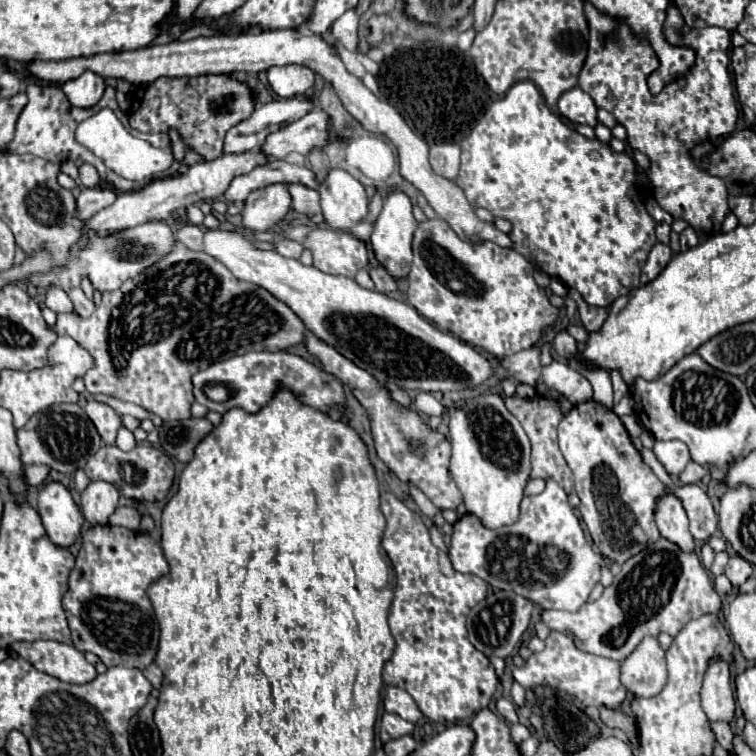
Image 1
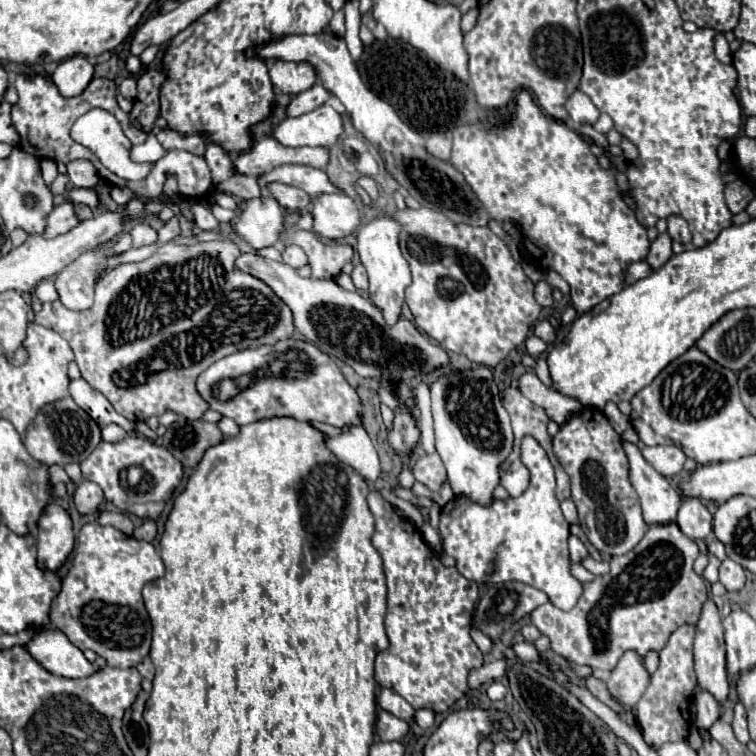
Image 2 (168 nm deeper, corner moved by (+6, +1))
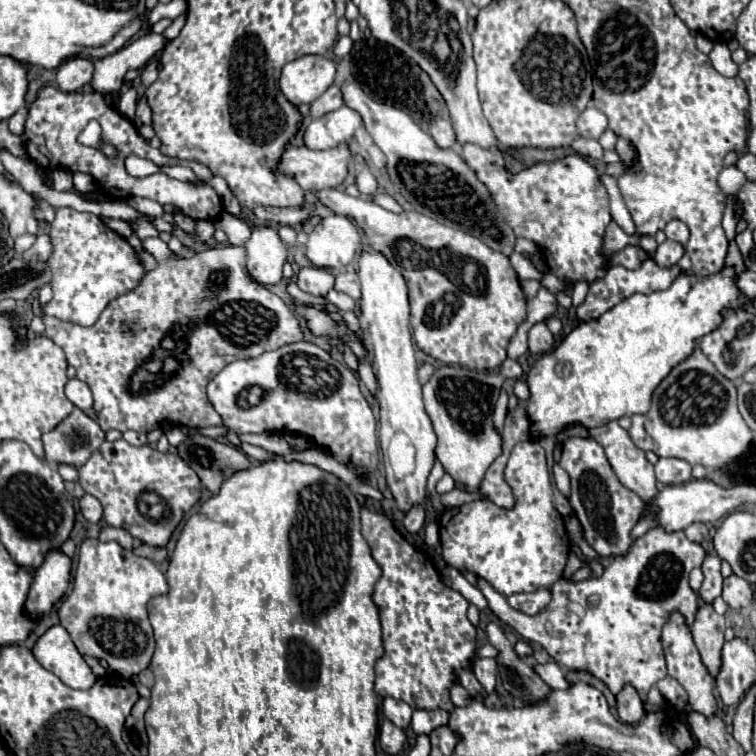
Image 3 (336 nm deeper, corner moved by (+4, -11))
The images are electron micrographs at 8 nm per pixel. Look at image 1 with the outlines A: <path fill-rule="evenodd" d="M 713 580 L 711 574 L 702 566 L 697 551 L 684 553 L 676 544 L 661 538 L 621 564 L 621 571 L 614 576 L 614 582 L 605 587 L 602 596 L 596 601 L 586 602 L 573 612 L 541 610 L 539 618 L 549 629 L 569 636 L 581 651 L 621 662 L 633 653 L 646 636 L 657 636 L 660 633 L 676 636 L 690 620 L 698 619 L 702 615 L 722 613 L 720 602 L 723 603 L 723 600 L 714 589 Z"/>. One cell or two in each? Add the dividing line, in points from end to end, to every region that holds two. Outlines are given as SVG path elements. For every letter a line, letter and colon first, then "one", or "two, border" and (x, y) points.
A: one

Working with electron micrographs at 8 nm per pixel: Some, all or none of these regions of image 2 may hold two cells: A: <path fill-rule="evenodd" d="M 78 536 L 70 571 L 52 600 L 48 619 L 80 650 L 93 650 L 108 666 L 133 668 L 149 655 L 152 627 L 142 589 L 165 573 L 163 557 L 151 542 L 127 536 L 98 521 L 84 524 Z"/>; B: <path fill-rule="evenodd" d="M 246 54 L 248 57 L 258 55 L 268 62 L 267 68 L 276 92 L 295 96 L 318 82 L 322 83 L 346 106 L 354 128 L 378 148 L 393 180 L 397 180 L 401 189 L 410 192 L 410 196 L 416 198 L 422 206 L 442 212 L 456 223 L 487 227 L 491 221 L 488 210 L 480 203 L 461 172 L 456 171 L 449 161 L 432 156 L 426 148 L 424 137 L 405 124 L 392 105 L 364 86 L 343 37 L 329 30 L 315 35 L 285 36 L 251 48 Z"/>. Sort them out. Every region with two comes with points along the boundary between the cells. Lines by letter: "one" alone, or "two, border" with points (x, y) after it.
A: one
B: two, border (268, 62), (273, 59), (307, 61), (315, 69), (318, 81)

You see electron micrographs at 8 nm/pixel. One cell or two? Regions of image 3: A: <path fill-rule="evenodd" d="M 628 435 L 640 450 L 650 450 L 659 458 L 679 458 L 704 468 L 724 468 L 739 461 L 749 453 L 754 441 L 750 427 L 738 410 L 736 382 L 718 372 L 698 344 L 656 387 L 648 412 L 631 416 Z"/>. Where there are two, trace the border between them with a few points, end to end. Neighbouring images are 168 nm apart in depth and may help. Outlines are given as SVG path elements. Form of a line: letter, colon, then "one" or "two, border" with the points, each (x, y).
A: one

